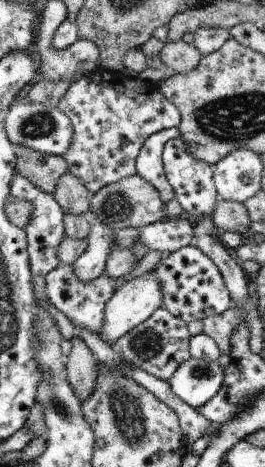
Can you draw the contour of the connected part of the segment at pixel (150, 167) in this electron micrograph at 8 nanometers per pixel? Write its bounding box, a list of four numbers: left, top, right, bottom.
[136,127,180,203]

